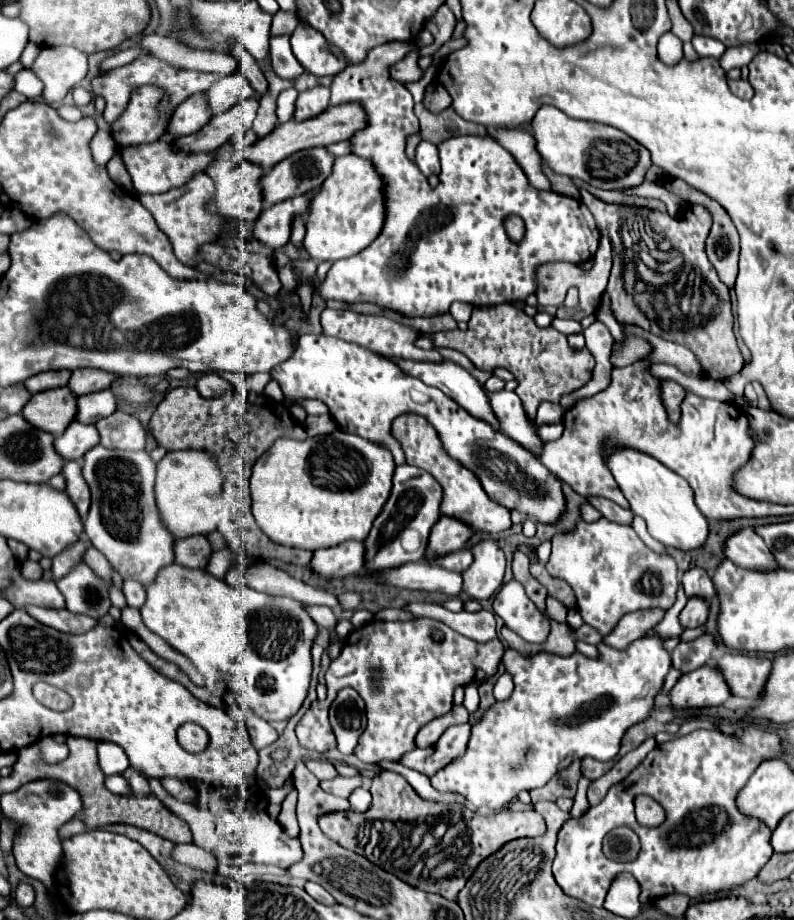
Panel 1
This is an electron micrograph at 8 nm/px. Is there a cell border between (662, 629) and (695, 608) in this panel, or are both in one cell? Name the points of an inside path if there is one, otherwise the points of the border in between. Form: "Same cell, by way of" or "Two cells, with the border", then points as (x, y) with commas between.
Two cells, with the border (685, 629), (685, 627), (680, 623), (679, 616), (682, 612), (682, 609), (684, 609), (684, 607), (686, 606), (686, 603), (688, 603), (688, 597)

